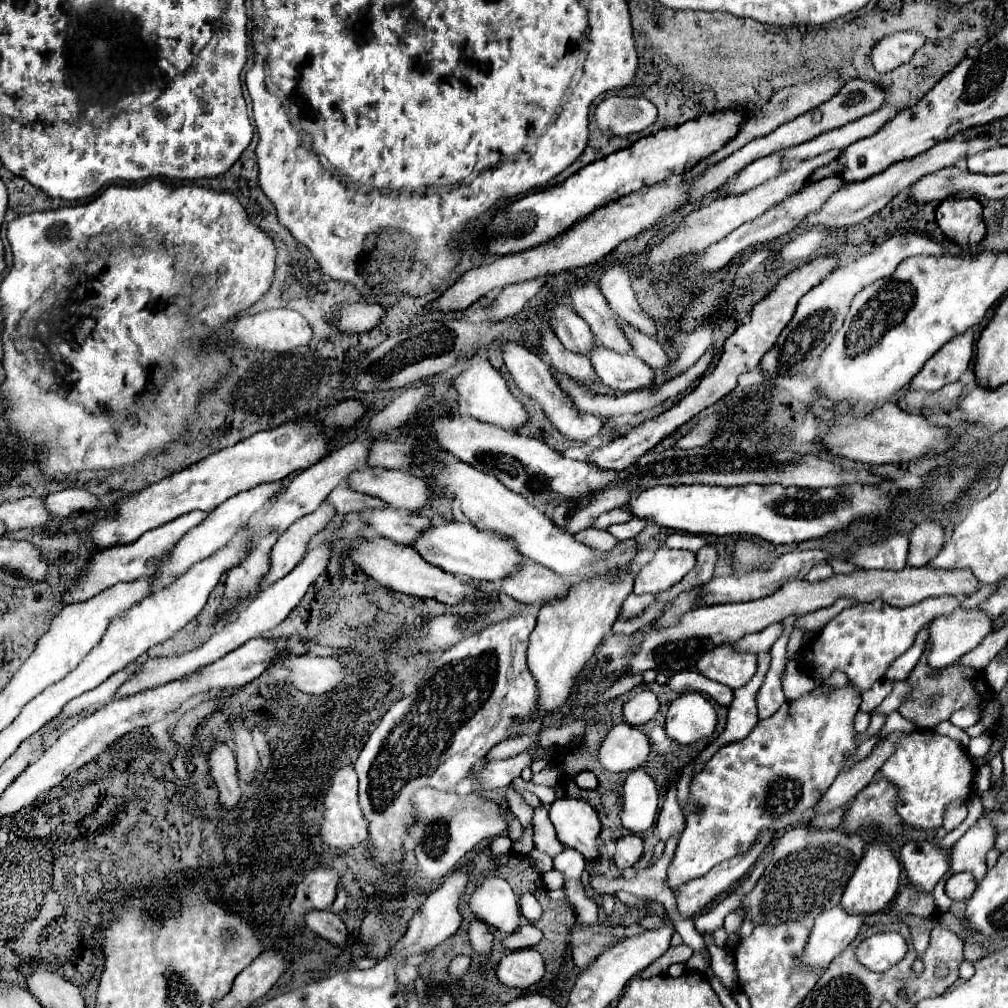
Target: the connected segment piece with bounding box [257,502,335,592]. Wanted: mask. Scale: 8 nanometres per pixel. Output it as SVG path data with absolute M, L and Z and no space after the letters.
M323 502L313 514L299 518L295 524L287 528L275 542L269 556L269 572L261 578L259 590L265 590L267 584L275 584L283 576L287 576L307 552L307 546L315 534L319 534L335 516L335 508L329 502Z

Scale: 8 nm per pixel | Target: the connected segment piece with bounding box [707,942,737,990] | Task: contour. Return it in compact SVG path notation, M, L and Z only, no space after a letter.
M707 942L708 952L711 956L710 967L721 983L732 990L736 987L737 976L734 959L724 948L718 947L714 942Z

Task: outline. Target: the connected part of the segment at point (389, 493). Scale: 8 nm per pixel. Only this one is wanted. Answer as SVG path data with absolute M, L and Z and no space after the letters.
M365 468L347 476L347 484L351 490L375 496L397 510L409 512L425 506L431 496L429 484L407 470Z

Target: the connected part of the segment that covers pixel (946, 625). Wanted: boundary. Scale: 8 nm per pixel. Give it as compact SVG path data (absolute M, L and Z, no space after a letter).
M959 608L947 618L939 618L929 626L929 654L931 668L945 668L957 662L963 654L973 650L993 630L991 620L971 616L971 610Z

